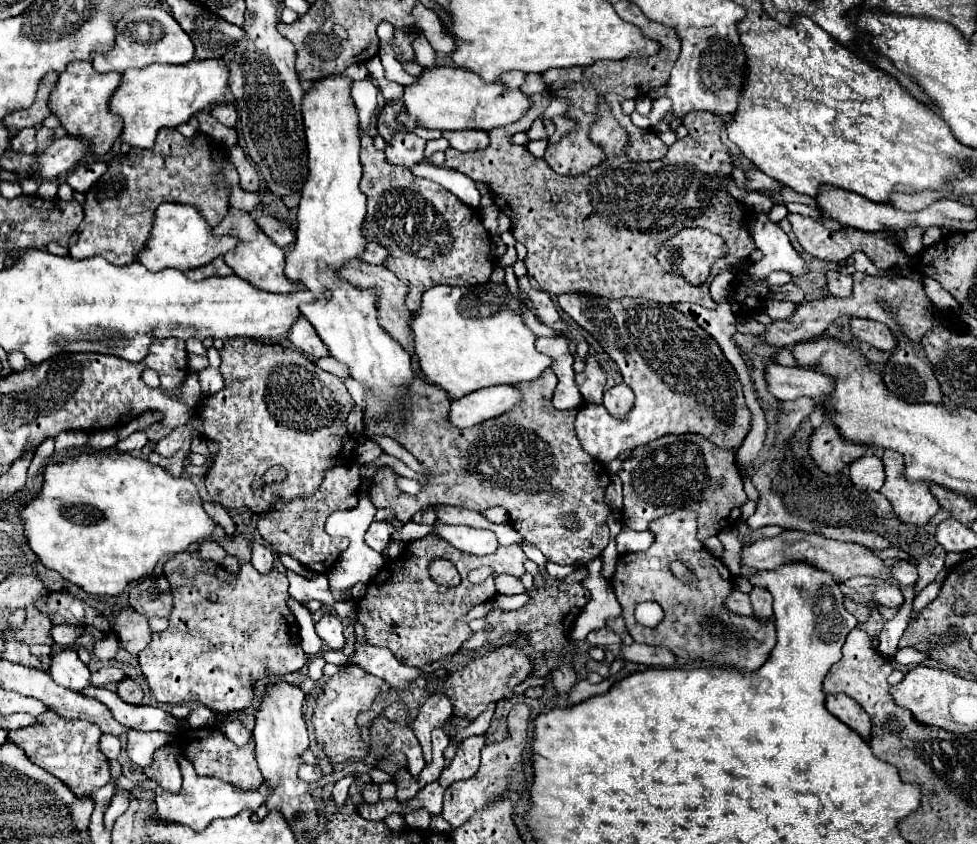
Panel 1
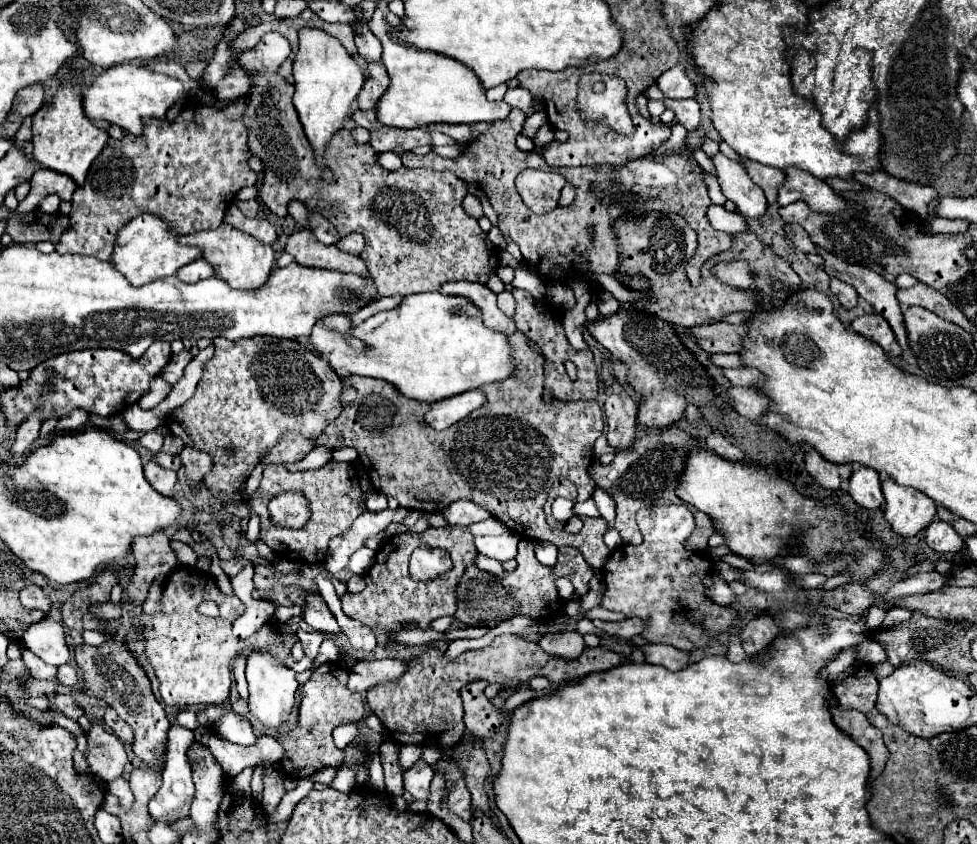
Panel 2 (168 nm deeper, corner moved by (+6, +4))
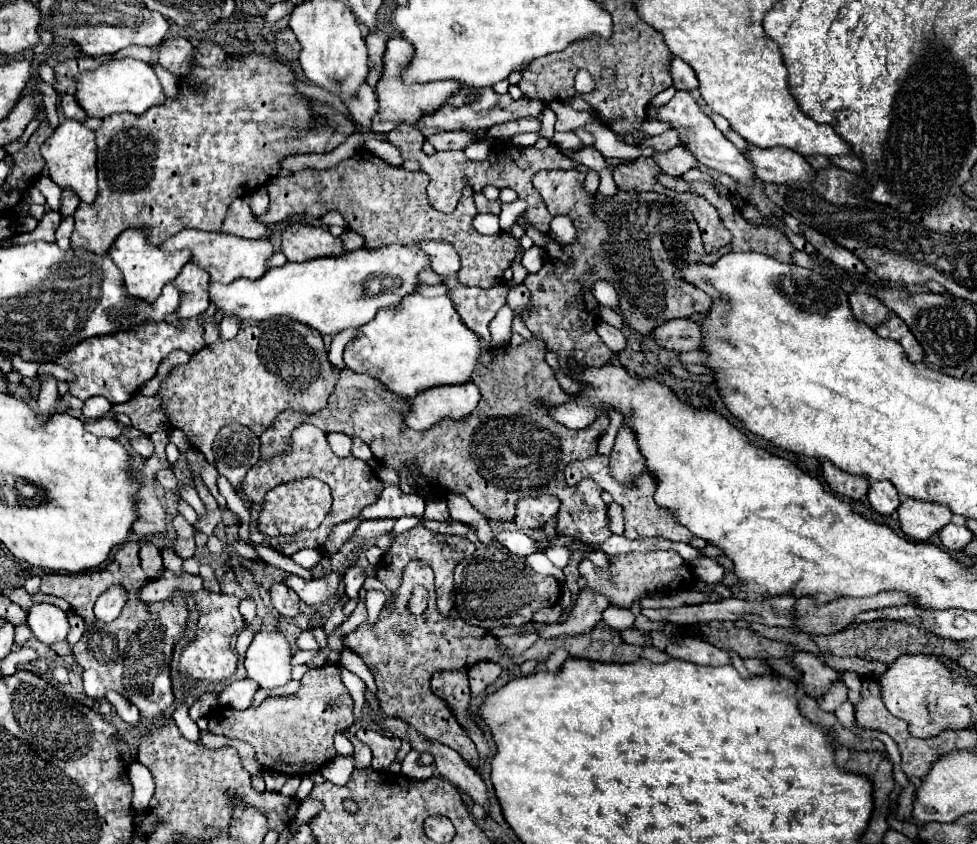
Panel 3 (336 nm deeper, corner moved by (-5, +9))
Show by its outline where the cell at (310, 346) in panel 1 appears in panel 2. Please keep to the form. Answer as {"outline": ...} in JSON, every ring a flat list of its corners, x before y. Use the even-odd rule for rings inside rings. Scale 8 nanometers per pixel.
{"outline":[[435,291,409,295,399,307,365,319,353,329,353,337,365,341,363,351,345,345,341,333,333,333,319,323,313,327,309,343,335,371,345,369,351,375,385,379,401,395,421,403,435,403,485,383,503,381,513,373,507,337,487,329,481,311,463,297,447,297]]}

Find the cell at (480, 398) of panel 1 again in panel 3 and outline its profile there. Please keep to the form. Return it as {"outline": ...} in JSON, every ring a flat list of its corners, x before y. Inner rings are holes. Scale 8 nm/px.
{"outline":[[474,382,456,384,456,388,432,388,432,392,412,398,412,412,404,416,404,422,414,430,428,430,444,418,462,420,474,412,480,398,482,392]]}

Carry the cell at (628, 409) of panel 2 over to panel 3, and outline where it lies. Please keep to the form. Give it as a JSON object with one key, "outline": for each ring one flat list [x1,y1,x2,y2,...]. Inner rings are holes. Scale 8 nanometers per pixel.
{"outline":[[622,424,616,436,616,444,614,450,610,454,612,458,612,474,622,480,624,484,632,484,632,478,638,476,644,470,644,456,640,456,640,448,638,448,638,440,632,428,628,428,628,424]]}

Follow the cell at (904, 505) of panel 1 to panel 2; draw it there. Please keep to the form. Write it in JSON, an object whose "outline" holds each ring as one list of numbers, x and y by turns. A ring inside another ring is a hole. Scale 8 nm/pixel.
{"outline":[[883,481,885,495,885,519,891,523,893,531,901,537,913,537,921,529,927,529,935,519,935,501,927,495,897,485,895,481]]}

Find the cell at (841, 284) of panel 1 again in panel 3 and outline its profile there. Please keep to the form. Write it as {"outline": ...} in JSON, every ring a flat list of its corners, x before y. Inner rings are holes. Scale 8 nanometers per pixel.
{"outline":[[852,292,850,294,850,308,858,320,866,322,872,328,878,322,886,320,886,314,888,314,888,308,884,308,884,304,880,304,878,298,874,298,870,294,866,296,864,292]]}

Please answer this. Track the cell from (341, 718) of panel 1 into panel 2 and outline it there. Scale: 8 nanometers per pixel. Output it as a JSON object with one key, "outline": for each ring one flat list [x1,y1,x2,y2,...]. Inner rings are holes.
{"outline":[[337,663,319,665,311,679,301,687,301,705,297,727,281,737,281,745,285,749,285,757,279,765,279,771,285,775,293,775,297,779,311,777,323,767,339,767,343,763,343,751,339,751,333,743,331,731,343,723,357,723,363,719,365,703,359,693,347,689,347,669]]}

